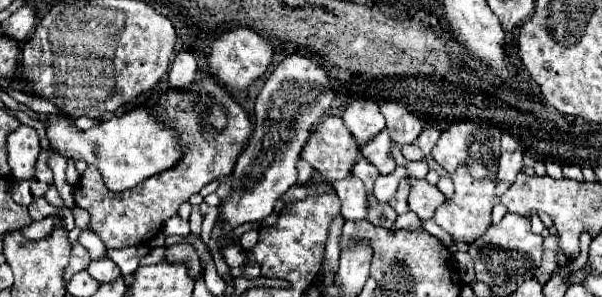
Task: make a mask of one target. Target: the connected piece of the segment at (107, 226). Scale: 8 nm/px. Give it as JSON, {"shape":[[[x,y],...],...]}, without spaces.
{"shape":[[[204,78],[198,82],[198,86],[206,86],[206,90],[212,90],[212,100],[218,100],[228,110],[228,126],[222,132],[214,132],[210,126],[204,126],[200,122],[202,108],[196,106],[196,94],[186,92],[166,92],[166,98],[160,98],[158,102],[148,102],[156,108],[158,114],[162,114],[178,132],[182,138],[182,160],[172,170],[160,172],[152,178],[148,178],[144,184],[124,190],[124,192],[110,192],[100,172],[94,166],[88,166],[86,172],[80,176],[80,182],[74,186],[74,202],[76,206],[88,210],[90,214],[90,230],[102,238],[106,248],[126,248],[136,246],[152,238],[162,230],[164,222],[178,214],[178,208],[188,202],[192,194],[198,194],[202,186],[210,184],[212,180],[226,178],[232,174],[238,154],[244,150],[244,144],[250,138],[252,122],[248,114],[238,106],[228,92],[220,90],[212,78]]]}

